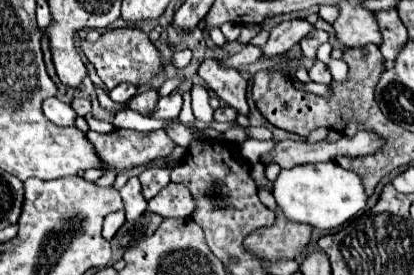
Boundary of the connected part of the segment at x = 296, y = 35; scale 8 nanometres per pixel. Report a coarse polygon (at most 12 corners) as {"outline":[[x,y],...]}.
{"outline":[[301,18],[271,30],[263,56],[285,54],[315,26]]}

